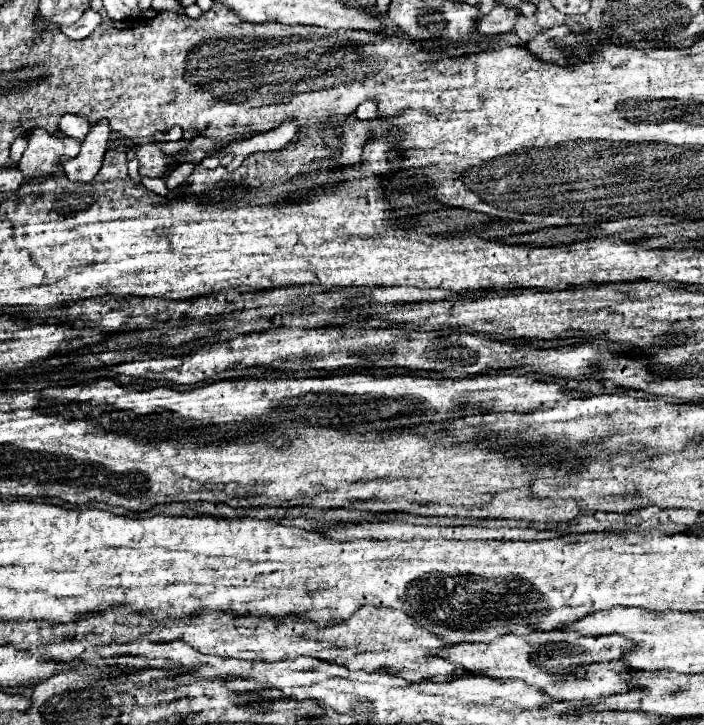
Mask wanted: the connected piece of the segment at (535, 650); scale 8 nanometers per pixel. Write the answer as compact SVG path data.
M552 630L532 632L526 636L506 634L488 646L458 643L450 648L442 648L437 653L444 660L450 660L452 664L462 664L462 668L466 668L466 672L470 674L499 679L520 678L526 684L538 686L538 690L544 696L574 704L596 704L602 696L630 690L630 668L618 662L620 654L624 654L630 648L630 640L618 634L582 636Z

